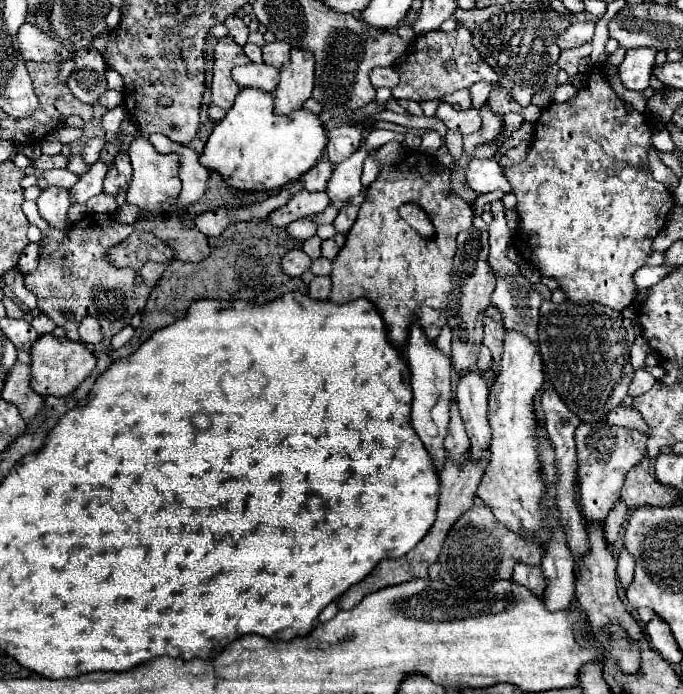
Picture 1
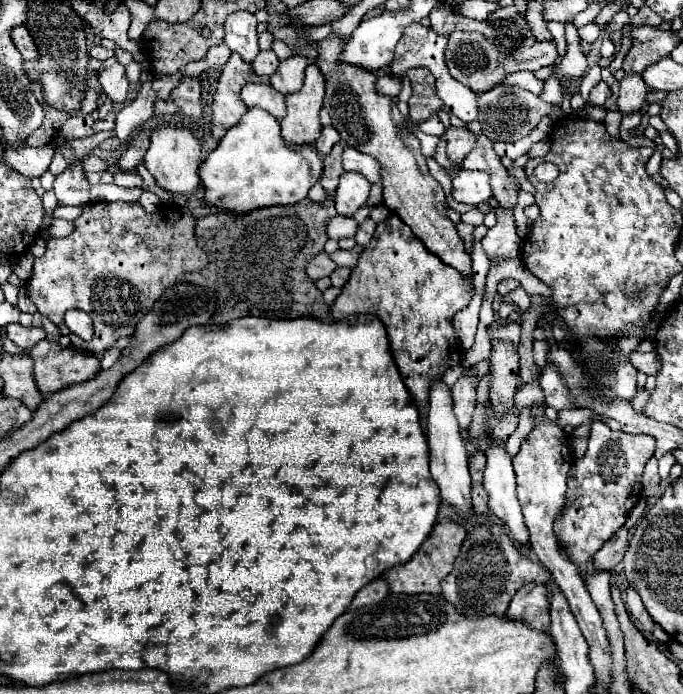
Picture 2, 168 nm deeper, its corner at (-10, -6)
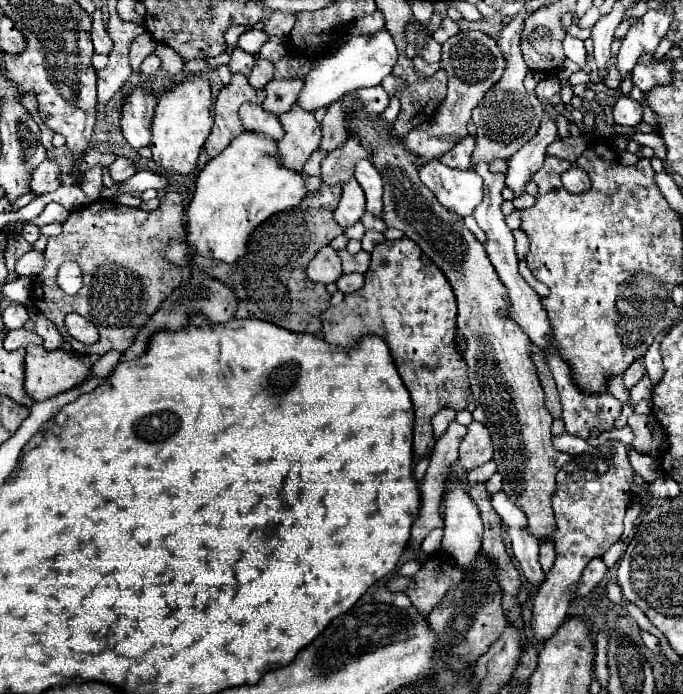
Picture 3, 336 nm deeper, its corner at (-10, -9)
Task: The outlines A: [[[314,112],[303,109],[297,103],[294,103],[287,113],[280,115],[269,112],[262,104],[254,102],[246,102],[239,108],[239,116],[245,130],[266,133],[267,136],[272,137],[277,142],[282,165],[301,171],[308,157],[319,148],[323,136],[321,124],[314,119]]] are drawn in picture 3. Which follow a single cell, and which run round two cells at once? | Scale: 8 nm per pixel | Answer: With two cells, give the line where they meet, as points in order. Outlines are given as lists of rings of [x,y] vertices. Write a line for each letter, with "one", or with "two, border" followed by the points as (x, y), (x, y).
A: two, border (279, 115), (282, 135), (276, 141)

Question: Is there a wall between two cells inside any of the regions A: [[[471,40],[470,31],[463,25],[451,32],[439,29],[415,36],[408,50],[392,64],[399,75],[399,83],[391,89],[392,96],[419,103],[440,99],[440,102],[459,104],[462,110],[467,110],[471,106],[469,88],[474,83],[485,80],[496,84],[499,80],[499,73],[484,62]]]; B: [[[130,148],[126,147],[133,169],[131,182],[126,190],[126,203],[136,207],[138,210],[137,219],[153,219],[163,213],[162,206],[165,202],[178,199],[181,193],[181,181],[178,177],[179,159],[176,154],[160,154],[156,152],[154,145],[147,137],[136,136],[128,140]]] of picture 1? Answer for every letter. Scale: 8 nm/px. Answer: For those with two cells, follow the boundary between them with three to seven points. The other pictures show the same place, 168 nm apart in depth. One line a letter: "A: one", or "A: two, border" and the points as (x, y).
A: two, border (468, 89), (462, 87), (439, 98)
B: one

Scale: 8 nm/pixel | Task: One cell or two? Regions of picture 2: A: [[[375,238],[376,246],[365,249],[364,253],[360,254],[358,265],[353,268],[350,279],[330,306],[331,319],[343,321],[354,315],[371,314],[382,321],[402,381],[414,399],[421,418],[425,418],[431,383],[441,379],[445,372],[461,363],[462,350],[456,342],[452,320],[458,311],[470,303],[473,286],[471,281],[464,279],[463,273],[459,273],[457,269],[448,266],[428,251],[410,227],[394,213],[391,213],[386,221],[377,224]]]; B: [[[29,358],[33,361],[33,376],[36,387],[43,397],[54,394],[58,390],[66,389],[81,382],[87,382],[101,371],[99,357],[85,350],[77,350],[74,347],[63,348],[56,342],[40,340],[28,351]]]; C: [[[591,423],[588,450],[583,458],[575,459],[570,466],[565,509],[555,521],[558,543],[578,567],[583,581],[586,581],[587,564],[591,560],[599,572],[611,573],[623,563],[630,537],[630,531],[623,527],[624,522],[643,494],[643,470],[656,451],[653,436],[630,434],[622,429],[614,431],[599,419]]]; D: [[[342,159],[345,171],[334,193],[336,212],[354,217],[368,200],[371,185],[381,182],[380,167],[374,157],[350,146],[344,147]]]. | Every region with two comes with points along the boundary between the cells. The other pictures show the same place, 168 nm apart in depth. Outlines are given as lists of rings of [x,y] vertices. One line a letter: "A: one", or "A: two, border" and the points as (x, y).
A: one
B: one
C: two, border (623, 527), (620, 527), (595, 552), (592, 559)
D: two, border (345, 171), (359, 172), (371, 184)

